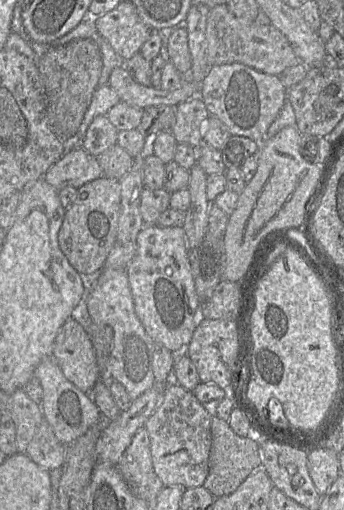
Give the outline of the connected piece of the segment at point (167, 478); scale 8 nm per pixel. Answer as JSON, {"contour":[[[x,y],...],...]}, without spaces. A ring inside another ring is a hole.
{"contour":[[[174,381],[165,386],[160,405],[147,419],[145,428],[150,437],[151,458],[155,473],[164,487],[181,485],[184,488],[203,486],[209,473],[212,445],[212,416],[202,403]]]}

